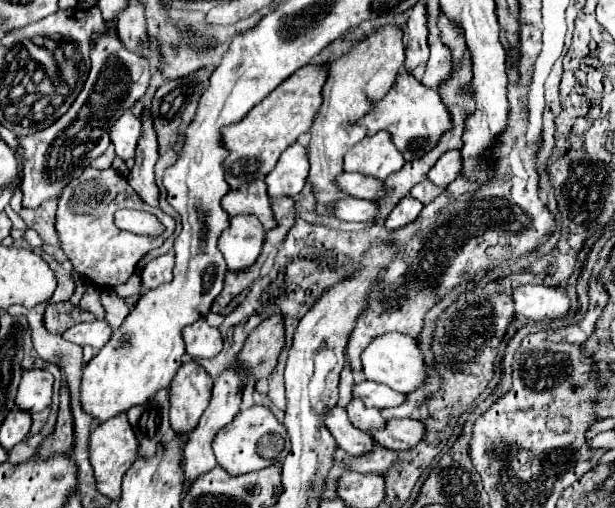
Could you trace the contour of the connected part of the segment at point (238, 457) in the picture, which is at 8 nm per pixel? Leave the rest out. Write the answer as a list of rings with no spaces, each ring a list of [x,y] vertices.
[[[254,405],[248,409],[242,409],[238,413],[238,417],[234,417],[234,421],[226,427],[222,427],[214,441],[212,441],[212,449],[216,455],[216,461],[222,469],[226,469],[230,475],[242,475],[242,473],[250,473],[250,471],[258,471],[262,467],[272,465],[274,461],[264,459],[258,455],[258,441],[264,435],[284,435],[284,425],[274,417],[274,413],[264,407],[264,405]]]

